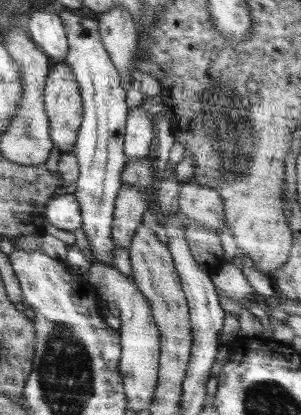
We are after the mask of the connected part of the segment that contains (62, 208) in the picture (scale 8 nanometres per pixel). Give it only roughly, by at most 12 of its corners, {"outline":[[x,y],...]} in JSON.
{"outline":[[73,193],[57,195],[46,219],[59,230],[82,228],[82,211]]}

